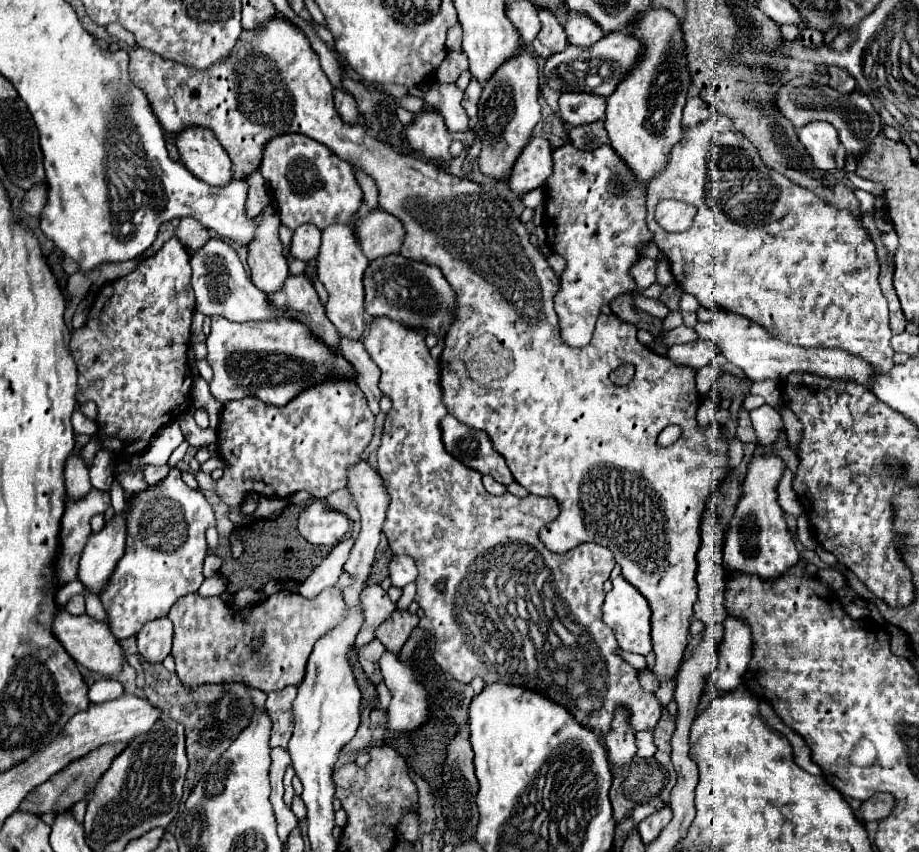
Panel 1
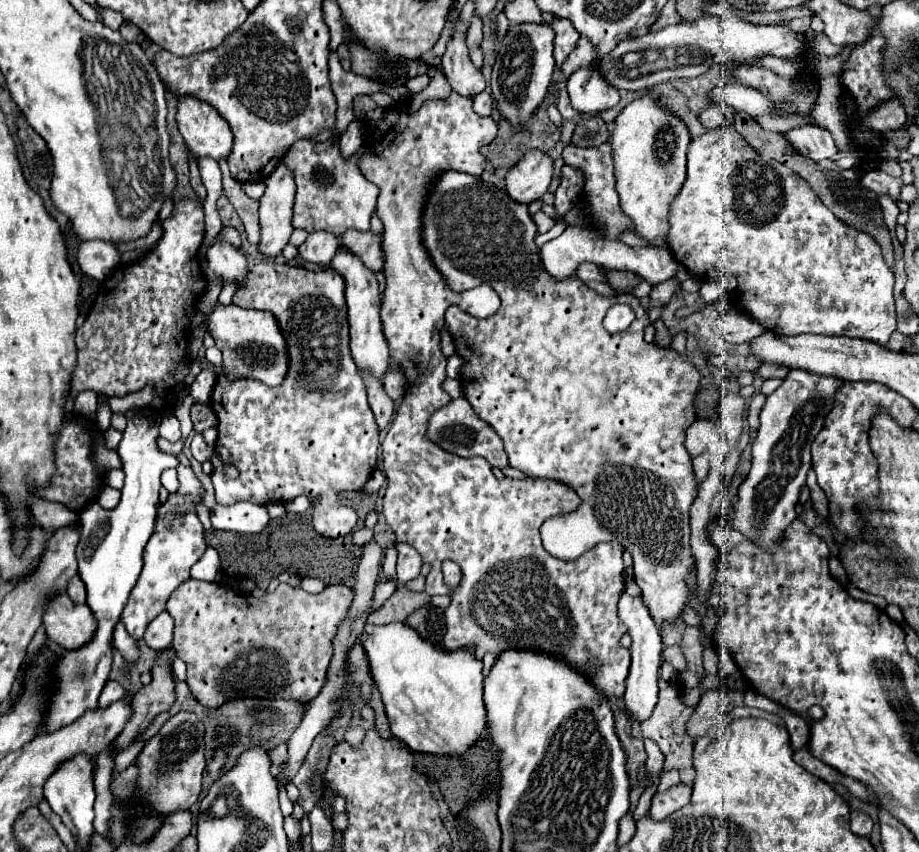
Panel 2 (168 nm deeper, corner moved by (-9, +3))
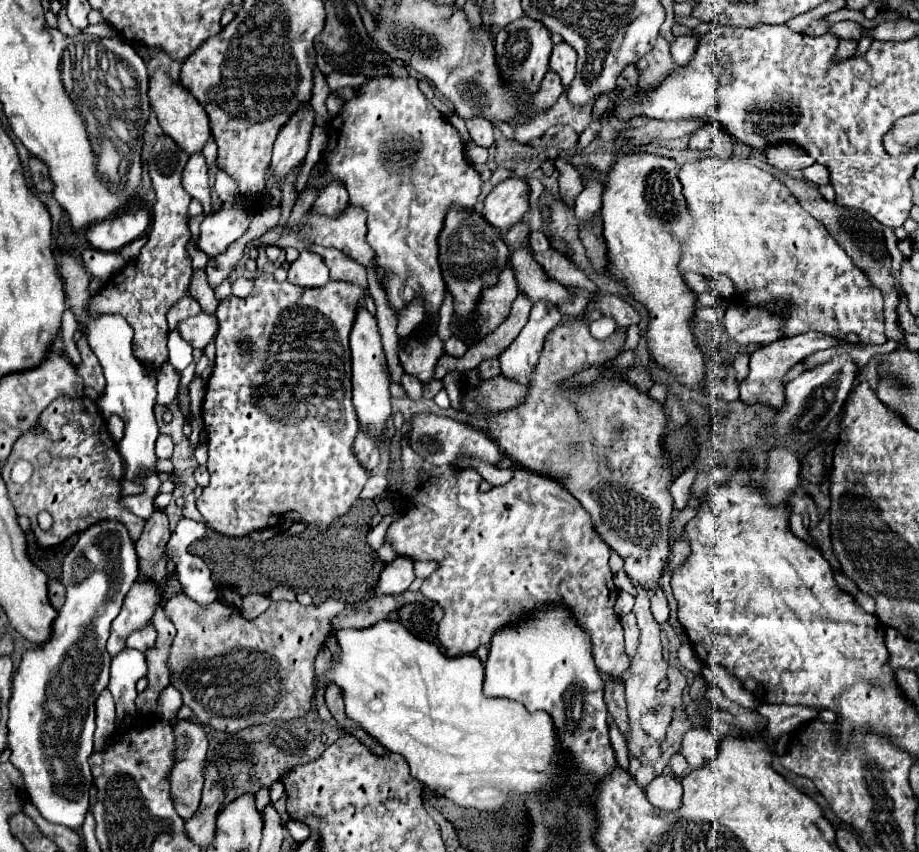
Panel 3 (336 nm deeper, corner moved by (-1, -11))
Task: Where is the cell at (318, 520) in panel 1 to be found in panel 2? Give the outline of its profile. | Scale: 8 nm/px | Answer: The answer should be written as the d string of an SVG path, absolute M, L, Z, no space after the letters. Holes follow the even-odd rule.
M261 260L261 262L257 262L255 266L249 268L247 280L233 294L233 304L241 306L241 308L267 310L267 312L271 312L275 316L275 320L277 320L277 324L281 328L281 334L285 338L289 370L287 370L287 376L285 376L281 386L267 386L267 384L263 384L259 380L227 380L225 376L217 378L217 384L215 384L211 400L209 400L209 406L213 408L213 412L215 412L217 420L219 420L219 424L217 424L219 438L217 438L217 444L215 444L215 452L217 452L217 458L221 460L221 464L223 466L235 466L239 470L239 476L233 480L233 478L229 478L225 474L223 468L215 468L213 474L211 474L213 488L215 488L215 498L223 506L231 506L231 504L237 504L237 502L253 502L253 504L265 506L265 504L285 504L285 502L291 502L297 496L307 496L313 502L313 526L315 526L315 530L319 534L327 536L327 538L345 536L345 534L349 534L353 530L353 526L357 522L357 514L355 514L353 508L341 504L337 494L341 490L361 490L363 488L363 484L371 478L371 474L373 474L373 470L377 466L377 448L379 448L379 430L375 426L375 416L371 414L371 408L369 408L369 402L367 402L367 392L365 392L365 384L363 384L361 372L355 366L353 356L349 352L349 324L347 324L347 304L345 304L345 280L333 268L319 270L319 272L307 272L307 270L297 268L293 264Z

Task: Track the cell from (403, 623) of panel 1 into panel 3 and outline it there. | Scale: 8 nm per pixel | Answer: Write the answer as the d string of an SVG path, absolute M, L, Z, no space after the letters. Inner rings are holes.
M397 594L397 596L377 596L375 600L367 602L363 610L353 612L353 606L347 606L343 610L343 614L339 614L333 620L333 628L341 630L341 628L355 628L355 630L363 630L369 626L375 626L381 620L387 620L391 612L395 612L397 608L409 604L411 598L409 594Z

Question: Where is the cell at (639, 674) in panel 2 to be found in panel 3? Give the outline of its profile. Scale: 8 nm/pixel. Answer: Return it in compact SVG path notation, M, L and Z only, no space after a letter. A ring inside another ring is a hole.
M623 592L619 598L617 598L617 604L615 604L615 612L619 614L619 616L625 616L627 612L631 612L633 610L633 602L635 598L631 596L631 594L627 594L627 592Z

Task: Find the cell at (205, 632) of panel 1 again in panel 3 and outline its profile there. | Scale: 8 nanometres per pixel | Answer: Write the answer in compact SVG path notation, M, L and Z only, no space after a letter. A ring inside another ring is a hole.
M177 594L163 606L167 618L177 628L169 656L171 684L181 692L183 704L193 710L193 718L215 730L235 732L251 724L305 716L315 698L315 656L331 632L331 620L345 607L343 600L327 600L321 606L301 606L299 602L281 600L271 602L255 620L247 620L241 616L241 610L221 602L201 606L189 596Z

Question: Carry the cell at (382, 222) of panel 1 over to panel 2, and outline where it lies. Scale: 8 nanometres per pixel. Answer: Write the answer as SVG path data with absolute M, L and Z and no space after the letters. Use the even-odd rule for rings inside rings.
M347 230L341 236L341 246L361 258L361 262L373 270L379 272L383 266L383 252L381 252L381 240L375 238L371 232L359 232L359 230Z

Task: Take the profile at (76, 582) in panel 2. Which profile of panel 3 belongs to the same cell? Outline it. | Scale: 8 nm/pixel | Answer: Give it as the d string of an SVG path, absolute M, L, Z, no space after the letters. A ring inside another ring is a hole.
M49 580L49 600L53 608L61 608L63 600L65 600L65 586L61 584L61 580Z

